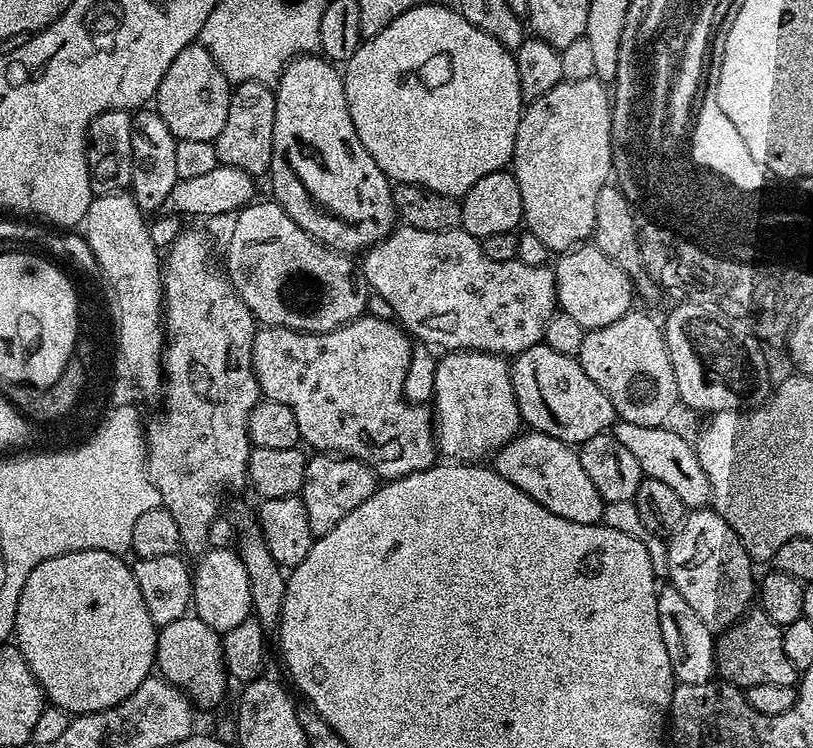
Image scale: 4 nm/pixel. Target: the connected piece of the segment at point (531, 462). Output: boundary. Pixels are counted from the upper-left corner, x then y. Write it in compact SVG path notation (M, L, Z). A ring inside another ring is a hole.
M528 430L516 435L495 453L494 467L506 482L514 482L518 490L530 494L534 502L546 506L546 510L550 510L550 514L558 514L558 518L583 524L603 521L606 501L598 494L594 482L590 482L590 474L582 470L579 451L573 445Z

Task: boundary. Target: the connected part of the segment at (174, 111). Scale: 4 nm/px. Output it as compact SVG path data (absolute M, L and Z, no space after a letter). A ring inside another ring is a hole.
M193 42L170 62L170 70L166 70L166 78L162 78L162 86L158 86L154 107L156 113L166 122L177 141L215 142L218 134L222 134L222 126L226 126L226 110L230 110L230 98L233 85L222 74L218 62L206 50L203 44Z

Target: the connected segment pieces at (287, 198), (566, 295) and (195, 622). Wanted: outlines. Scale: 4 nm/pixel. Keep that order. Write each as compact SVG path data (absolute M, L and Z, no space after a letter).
M320 54L297 56L296 59L291 60L284 67L284 73L282 73L280 79L274 85L274 91L276 94L274 142L272 143L270 166L266 176L267 179L272 179L273 194L271 193L271 195L274 197L275 203L280 204L282 210L286 210L286 214L290 214L290 218L294 218L294 222L299 228L309 232L320 243L325 244L327 248L332 248L338 253L353 254L352 252L357 252L357 254L360 254L369 248L373 248L378 242L385 240L398 224L398 217L392 201L393 185L378 166L378 162L374 162L374 158L370 158L366 146L362 146L362 138L358 138L358 130L354 130L354 122L350 122L350 106L346 102L346 90L344 89L344 77L341 69L333 61Z
M577 246L561 255L554 264L556 302L559 311L570 314L585 330L610 326L633 307L634 286L626 286L627 275L595 246Z
M195 614L178 618L178 622L170 622L156 634L155 667L159 675L182 689L197 709L218 707L230 685L228 671L224 669L220 638L221 633L206 626L206 622L199 620Z

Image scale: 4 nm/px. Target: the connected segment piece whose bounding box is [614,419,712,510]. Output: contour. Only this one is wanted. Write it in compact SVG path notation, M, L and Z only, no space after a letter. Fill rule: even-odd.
M617 419L614 425L614 435L634 458L638 458L641 473L649 480L663 482L670 486L678 498L682 498L685 509L706 508L712 503L710 478L706 478L706 470L702 470L700 454L684 436L679 436L672 426L634 426L634 422Z

